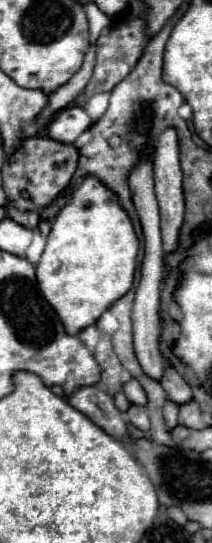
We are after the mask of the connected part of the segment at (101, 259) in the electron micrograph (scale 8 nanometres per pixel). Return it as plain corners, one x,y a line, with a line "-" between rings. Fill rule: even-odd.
88,176
74,192
70,204
66,204
60,214
56,216
50,236
46,240
44,254
36,264
36,278
42,296
46,302
56,310
62,326
68,334
78,334
88,326
94,326
98,318
116,302
120,300
130,288
136,270
136,256
138,256
138,238
134,234
132,222
128,214
118,204
114,192
110,192
104,184

